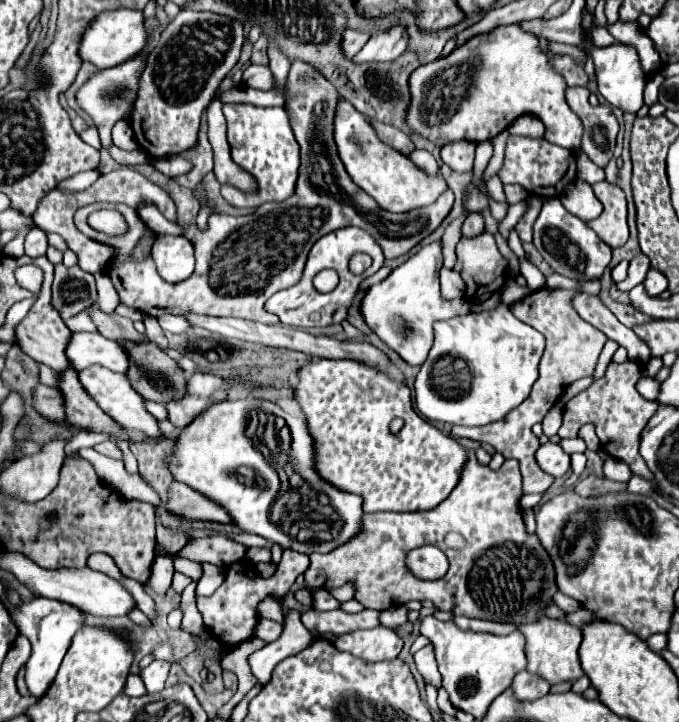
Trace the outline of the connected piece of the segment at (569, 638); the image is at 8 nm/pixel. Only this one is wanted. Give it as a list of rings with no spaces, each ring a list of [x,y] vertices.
[[[542,615],[538,623],[522,625],[520,631],[526,637],[526,657],[528,657],[530,673],[540,675],[552,685],[562,681],[576,681],[584,675],[580,667],[580,659],[578,659],[578,649],[582,643],[582,631],[578,627],[572,627],[566,621],[558,621],[558,619],[550,619]]]

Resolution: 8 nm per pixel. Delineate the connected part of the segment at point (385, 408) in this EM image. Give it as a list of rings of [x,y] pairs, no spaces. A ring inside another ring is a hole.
[[[314,359],[300,369],[298,377],[300,383],[294,393],[308,417],[308,427],[316,441],[318,471],[338,489],[360,495],[364,499],[366,513],[428,511],[438,507],[438,503],[442,503],[452,493],[452,487],[456,487],[460,481],[460,471],[468,461],[466,449],[452,437],[432,427],[412,409],[412,395],[404,383],[396,383],[388,375],[348,359]],[[394,417],[404,419],[404,427],[398,433],[392,433],[388,427]]]

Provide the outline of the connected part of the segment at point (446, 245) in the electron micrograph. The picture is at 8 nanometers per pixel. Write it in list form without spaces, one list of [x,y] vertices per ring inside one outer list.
[[[464,214],[460,218],[457,218],[452,221],[452,223],[446,228],[445,233],[441,239],[443,266],[448,269],[453,269],[456,263],[457,257],[455,253],[455,248],[457,243],[460,241],[460,229],[466,216],[467,215]]]

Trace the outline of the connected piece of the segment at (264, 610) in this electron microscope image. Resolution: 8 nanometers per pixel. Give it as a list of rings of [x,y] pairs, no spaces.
[[[264,599],[260,603],[260,607],[258,607],[258,613],[260,613],[260,617],[274,619],[274,621],[282,623],[282,609],[280,609],[280,605],[274,599]]]

